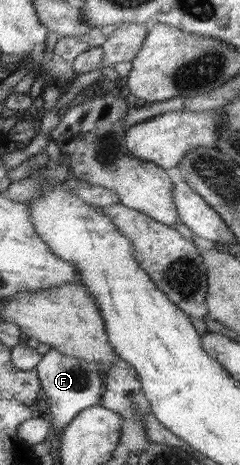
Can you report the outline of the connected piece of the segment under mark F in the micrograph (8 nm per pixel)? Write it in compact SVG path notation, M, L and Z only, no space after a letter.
M50 348L41 357L35 370L42 386L42 396L49 404L52 431L62 431L81 411L96 405L98 400L102 400L100 397L102 380L100 380L96 362L68 358L64 356L64 353Z

